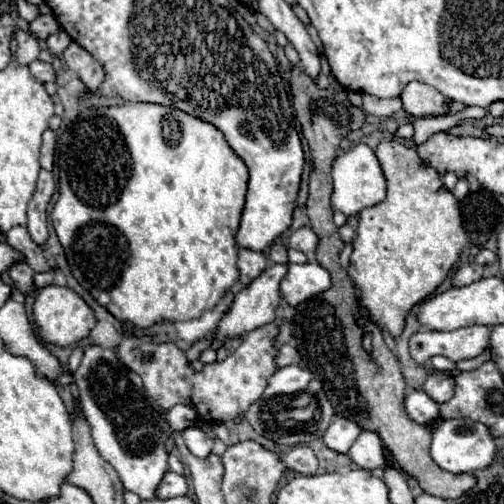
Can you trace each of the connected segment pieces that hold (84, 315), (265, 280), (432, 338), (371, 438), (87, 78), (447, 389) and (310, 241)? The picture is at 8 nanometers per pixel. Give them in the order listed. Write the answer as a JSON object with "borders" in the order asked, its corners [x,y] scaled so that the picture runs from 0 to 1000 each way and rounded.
{"borders":[[[[91,565],[75,577],[71,601],[67,601],[67,633],[79,645],[83,673],[119,688],[135,688],[171,673],[183,649],[190,645],[190,625],[183,609],[139,569],[115,569],[115,565]]],[[[540,526],[532,530],[496,569],[480,573],[468,581],[464,601],[456,605],[456,617],[444,625],[444,633],[437,637],[433,653],[425,657],[425,677],[421,677],[421,692],[433,692],[437,673],[460,669],[460,665],[484,665],[492,657],[504,657],[512,649],[524,649],[532,641],[544,637],[544,617],[560,597],[560,581],[556,581],[556,558],[563,554],[571,530],[567,526]]],[[[933,645],[905,657],[829,657],[813,669],[813,704],[841,724],[865,704],[897,716],[937,712],[964,696],[972,653],[964,645]]],[[[718,855],[714,867],[702,875],[702,883],[694,887],[690,907],[702,915],[706,927],[718,927],[718,931],[742,931],[766,919],[758,875],[742,855]]],[[[139,85],[139,93],[123,105],[127,129],[135,129],[135,137],[151,141],[155,153],[175,169],[175,177],[198,177],[206,165],[206,133],[202,125],[187,121],[187,113],[163,97],[155,85]]],[[[849,744],[845,760],[837,764],[837,776],[849,780],[869,804],[885,800],[901,780],[901,748],[873,748],[873,744]]],[[[599,450],[591,458],[583,458],[571,474],[571,486],[579,494],[591,494],[599,502],[623,502],[627,486],[631,486],[631,470],[615,450]]]]}

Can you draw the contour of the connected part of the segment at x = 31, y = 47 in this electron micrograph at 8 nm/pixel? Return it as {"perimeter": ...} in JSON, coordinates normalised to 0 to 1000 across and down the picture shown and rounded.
{"perimeter":[[[32,58],[32,85],[36,85],[32,125],[56,129],[56,125],[63,125],[63,121],[75,117],[79,85],[75,85],[75,77],[67,77],[67,69],[60,69],[60,62]]]}

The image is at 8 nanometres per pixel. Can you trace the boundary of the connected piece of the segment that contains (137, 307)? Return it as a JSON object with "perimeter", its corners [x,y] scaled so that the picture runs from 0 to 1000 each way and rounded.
{"perimeter":[[[246,204],[246,208],[234,208],[234,212],[179,212],[179,216],[163,216],[155,224],[155,232],[131,252],[131,260],[119,268],[115,276],[115,331],[119,331],[119,391],[107,407],[107,419],[103,419],[103,446],[115,462],[115,474],[131,498],[131,514],[139,522],[139,534],[143,534],[143,546],[151,550],[151,558],[183,581],[183,589],[202,605],[210,609],[226,629],[234,629],[238,637],[254,637],[262,641],[266,649],[298,649],[321,633],[333,633],[333,637],[373,637],[373,633],[389,633],[397,629],[409,613],[421,613],[433,593],[460,569],[468,565],[472,558],[472,530],[468,530],[468,518],[472,518],[472,490],[464,482],[464,470],[472,462],[472,442],[476,442],[476,431],[480,431],[480,411],[488,403],[488,355],[496,351],[492,339],[488,339],[488,323],[480,323],[480,315],[472,308],[464,308],[464,296],[448,284],[440,260],[433,260],[433,252],[425,252],[421,244],[397,236],[397,232],[381,232],[349,212],[337,212],[337,208],[310,208],[310,204]]]}

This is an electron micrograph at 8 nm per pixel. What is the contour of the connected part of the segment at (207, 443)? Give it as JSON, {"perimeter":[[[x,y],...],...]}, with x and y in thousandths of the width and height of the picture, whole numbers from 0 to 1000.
{"perimeter":[[[373,847],[361,855],[361,867],[365,867],[365,879],[369,887],[377,891],[381,903],[389,907],[413,907],[421,899],[421,871],[393,847]]]}

